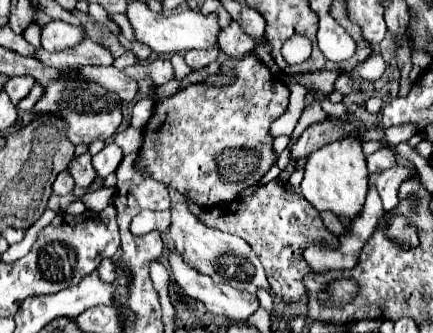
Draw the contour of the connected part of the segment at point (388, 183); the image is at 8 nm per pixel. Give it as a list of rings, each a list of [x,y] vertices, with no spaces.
[[[396,165],[392,169],[386,169],[384,173],[372,173],[368,177],[368,185],[370,187],[376,187],[382,203],[384,203],[384,209],[394,209],[398,205],[398,187],[404,179],[412,177],[416,171],[414,169],[408,169],[408,167],[402,167],[402,165]]]

